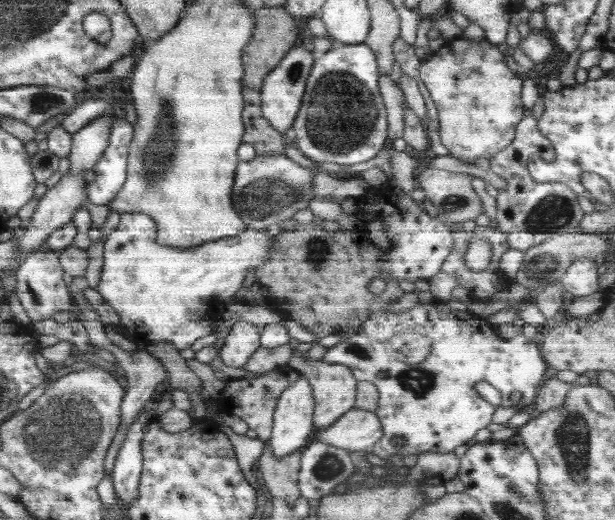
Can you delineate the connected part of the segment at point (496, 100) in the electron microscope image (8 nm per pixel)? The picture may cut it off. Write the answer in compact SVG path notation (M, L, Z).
M463 37L448 41L434 51L429 60L422 61L419 77L437 108L440 140L448 148L448 155L472 164L480 156L489 159L498 154L517 136L517 126L524 118L524 105L520 100L523 82L504 64L504 56L496 44L486 38L478 42Z

